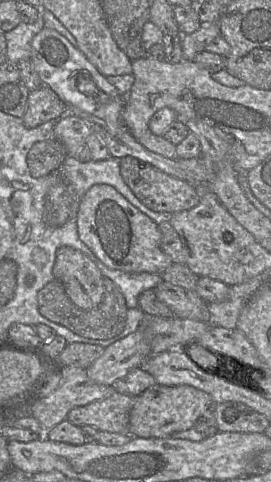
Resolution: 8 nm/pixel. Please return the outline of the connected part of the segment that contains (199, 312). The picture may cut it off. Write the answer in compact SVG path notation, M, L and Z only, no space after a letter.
M162 281L155 288L157 298L166 304L175 317L209 322L208 304L195 291Z

